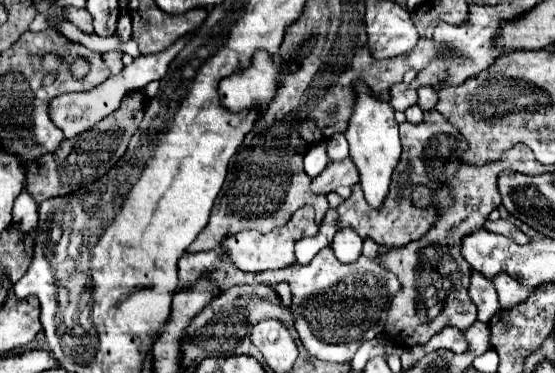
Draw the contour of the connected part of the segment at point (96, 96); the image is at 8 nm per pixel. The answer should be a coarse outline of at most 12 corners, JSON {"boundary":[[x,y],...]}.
{"boundary":[[193,34],[139,56],[89,92],[51,100],[51,120],[73,138],[161,80]]}

